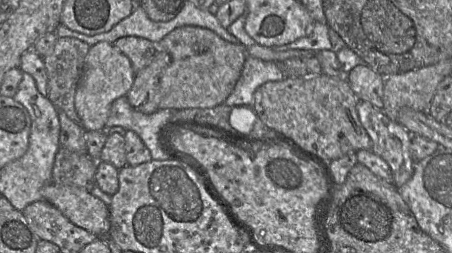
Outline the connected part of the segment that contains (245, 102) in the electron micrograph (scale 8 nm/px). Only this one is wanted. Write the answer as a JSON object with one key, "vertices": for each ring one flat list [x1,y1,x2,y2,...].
{"vertices":[[248,55,241,75,223,104,230,108,253,105,253,95,263,84,285,79,276,62,264,61]]}

